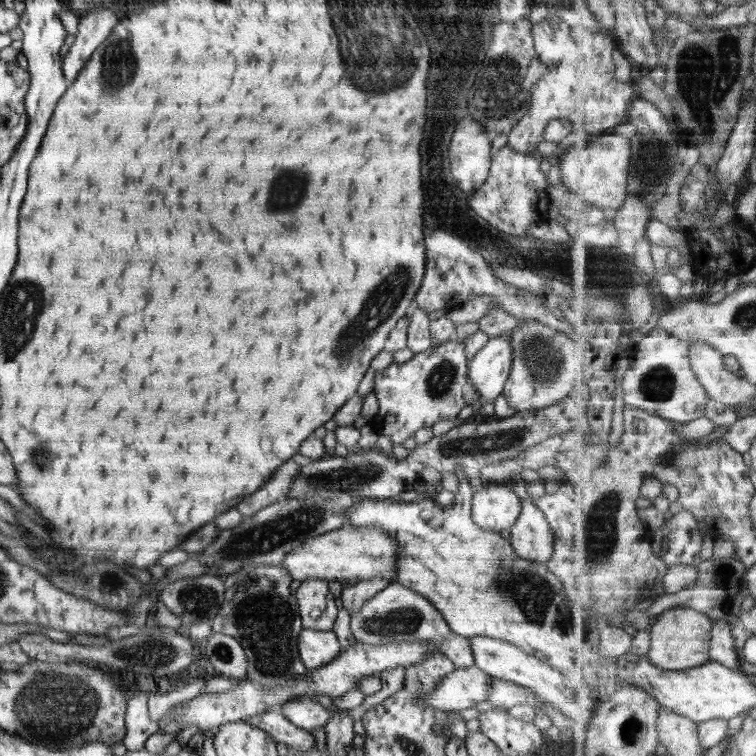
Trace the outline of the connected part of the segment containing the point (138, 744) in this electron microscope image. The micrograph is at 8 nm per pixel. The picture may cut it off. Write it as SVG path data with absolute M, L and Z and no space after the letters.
M136 690L127 701L125 712L126 736L123 743L129 751L144 749L144 743L149 736L159 732L159 723L148 717L148 694Z

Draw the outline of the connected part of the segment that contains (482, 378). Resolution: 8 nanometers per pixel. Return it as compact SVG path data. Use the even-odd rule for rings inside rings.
M491 337L488 343L470 361L467 378L474 384L481 404L494 402L502 394L513 361L509 337Z

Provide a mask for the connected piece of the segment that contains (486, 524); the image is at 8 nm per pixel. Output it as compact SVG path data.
M486 483L483 489L473 493L471 498L471 518L483 530L496 531L509 530L520 516L520 497L501 483Z

